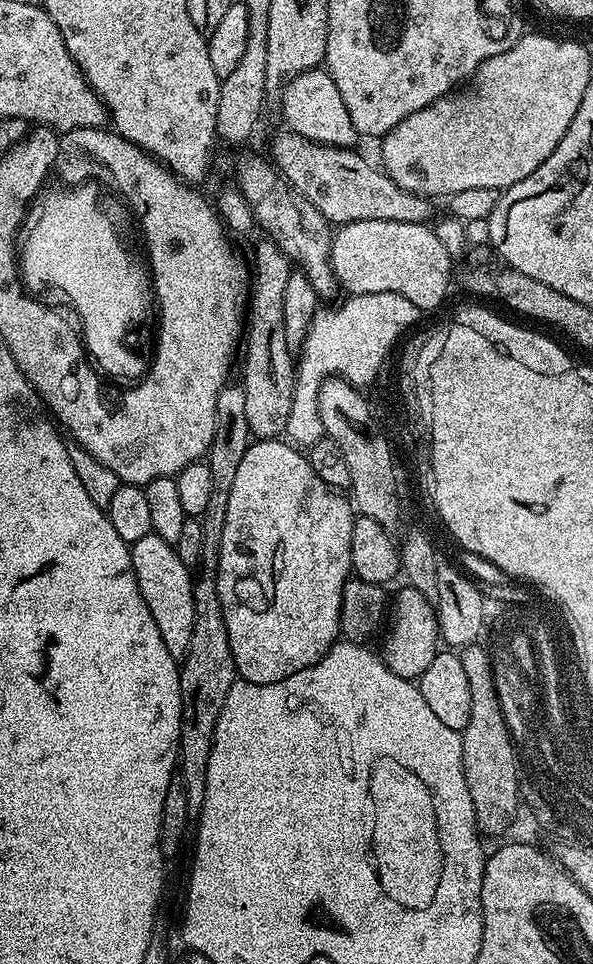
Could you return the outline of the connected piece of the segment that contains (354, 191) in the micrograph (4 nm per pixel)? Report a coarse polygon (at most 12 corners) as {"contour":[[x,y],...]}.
{"contour":[[287,130],[272,144],[281,177],[341,226],[431,221],[352,148]]}

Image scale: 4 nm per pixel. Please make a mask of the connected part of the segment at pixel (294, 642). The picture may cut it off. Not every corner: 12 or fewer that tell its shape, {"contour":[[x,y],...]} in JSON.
{"contour":[[249,443],[218,598],[236,675],[337,643],[354,508],[299,447]]}

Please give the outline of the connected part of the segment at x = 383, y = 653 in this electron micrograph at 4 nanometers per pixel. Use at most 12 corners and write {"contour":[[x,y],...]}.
{"contour":[[404,586],[393,597],[380,657],[419,679],[440,648],[433,603]]}

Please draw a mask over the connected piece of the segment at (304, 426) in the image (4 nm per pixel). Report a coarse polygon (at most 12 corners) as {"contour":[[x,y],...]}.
{"contour":[[358,293],[314,314],[284,427],[325,439],[319,387],[370,383],[422,312]]}

